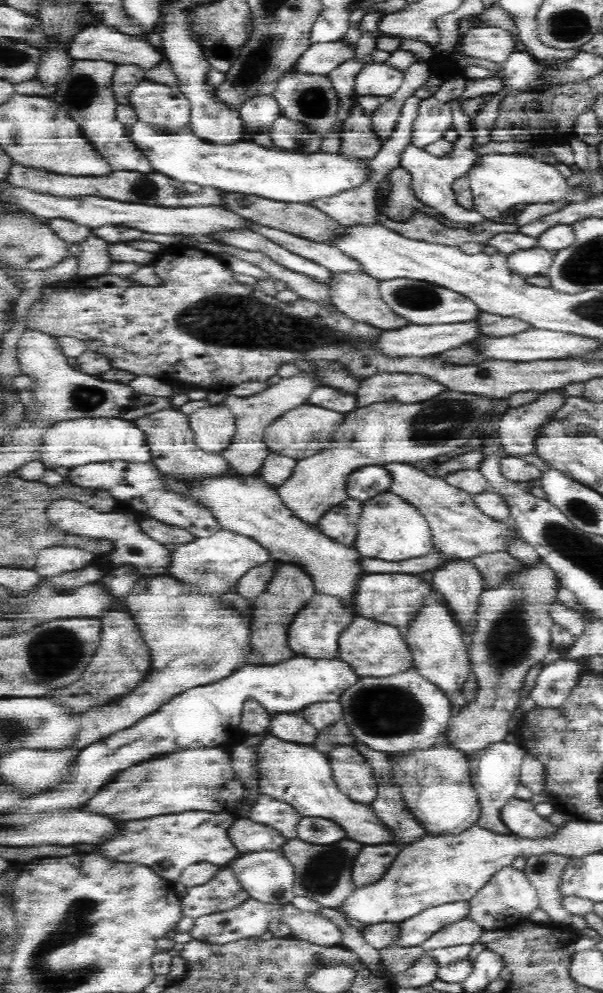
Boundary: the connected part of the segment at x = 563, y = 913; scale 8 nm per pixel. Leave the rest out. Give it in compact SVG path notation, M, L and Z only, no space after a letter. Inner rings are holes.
M553 850L538 852L526 856L526 864L522 870L526 878L531 882L540 898L540 907L544 909L553 920L569 924L570 927L580 930L585 928L584 919L580 915L572 914L564 907L561 901L563 897L557 891L560 876L566 868L571 857Z

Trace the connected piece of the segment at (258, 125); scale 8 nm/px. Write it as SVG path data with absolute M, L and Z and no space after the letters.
M272 95L257 96L244 103L239 112L247 137L253 134L269 134L274 121L281 116L281 108Z

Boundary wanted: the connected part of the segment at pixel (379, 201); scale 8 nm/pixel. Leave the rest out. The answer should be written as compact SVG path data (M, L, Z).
M402 167L393 168L386 176L384 179L388 182L388 188L384 190L384 196L377 195L376 192L375 199L376 206L380 206L381 215L384 217L396 223L405 223L416 213L424 213L446 228L464 231L471 231L474 228L474 222L454 222L417 198L410 185L413 182L411 174Z

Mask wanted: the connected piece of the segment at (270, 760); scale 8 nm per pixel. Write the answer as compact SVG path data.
M267 732L259 746L259 759L260 791L264 796L290 805L301 817L324 818L336 822L348 833L348 839L361 845L392 845L403 841L372 811L370 805L355 802L340 791L334 781L329 758L318 750L286 742Z

